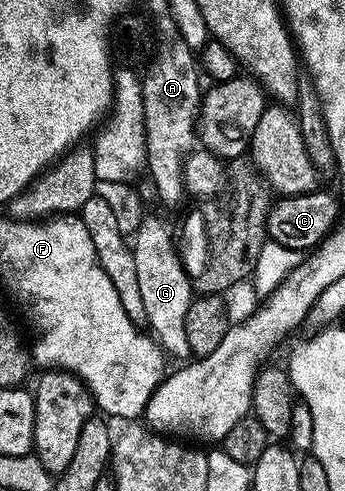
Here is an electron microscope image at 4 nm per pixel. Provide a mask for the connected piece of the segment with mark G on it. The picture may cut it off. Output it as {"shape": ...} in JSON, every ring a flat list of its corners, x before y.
{"shape":[[149,217,137,228,135,238,131,246,135,269,139,272,139,290,143,292,143,309,147,309,148,330,162,351,172,358,174,355,177,359,188,360,193,350,191,341,187,341,187,313,193,304,195,292,189,274,181,264,174,232,172,235,159,220]]}

